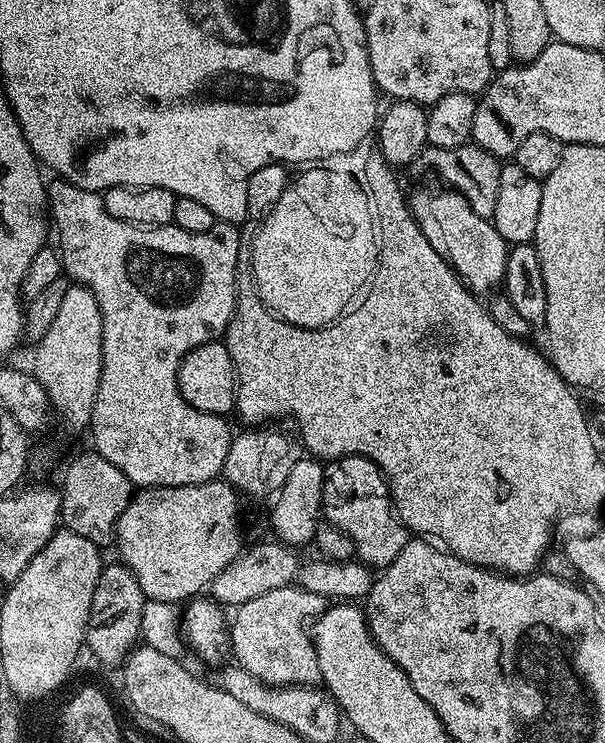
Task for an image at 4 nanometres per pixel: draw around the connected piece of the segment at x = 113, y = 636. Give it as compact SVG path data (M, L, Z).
M122 562L115 563L105 563L101 567L86 629L86 648L102 663L120 666L128 659L128 653L137 647L141 639L140 627L146 597L132 571Z

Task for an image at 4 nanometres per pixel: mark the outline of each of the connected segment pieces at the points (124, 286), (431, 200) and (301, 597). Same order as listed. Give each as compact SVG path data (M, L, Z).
M53 179L47 185L48 202L50 205L50 220L60 231L60 244L58 251L63 271L69 281L83 284L94 294L98 302L98 310L102 310L102 374L100 375L100 385L98 386L98 398L94 398L94 410L92 411L92 422L90 433L92 432L91 447L99 456L106 458L106 462L114 462L122 474L133 486L146 488L173 488L174 486L190 486L191 484L201 484L207 480L217 479L223 473L226 454L232 445L234 435L233 429L228 429L228 420L223 416L206 414L202 410L194 410L186 398L178 390L178 370L180 369L180 359L190 350L194 350L203 344L210 344L221 339L222 333L228 328L230 318L236 309L236 298L238 295L238 275L236 276L236 263L240 260L240 231L235 224L225 224L218 222L206 234L190 234L190 230L182 230L175 226L166 228L140 228L136 224L118 222L118 218L110 218L106 214L104 197L99 192L92 192L89 188L79 188L77 184L72 184L69 180Z
M424 188L413 196L411 193L410 207L413 216L421 222L429 220L436 227L434 243L440 255L452 265L469 292L495 293L504 283L510 245L504 241L502 234L498 234L491 220L483 220L478 214L474 214L474 210L470 210L470 204L460 194L451 190L443 191L431 192Z
M299 586L270 590L270 594L250 598L250 602L235 609L236 617L230 620L230 652L234 660L236 656L235 663L267 684L319 685L320 667L310 629L313 620L329 604L329 597Z

